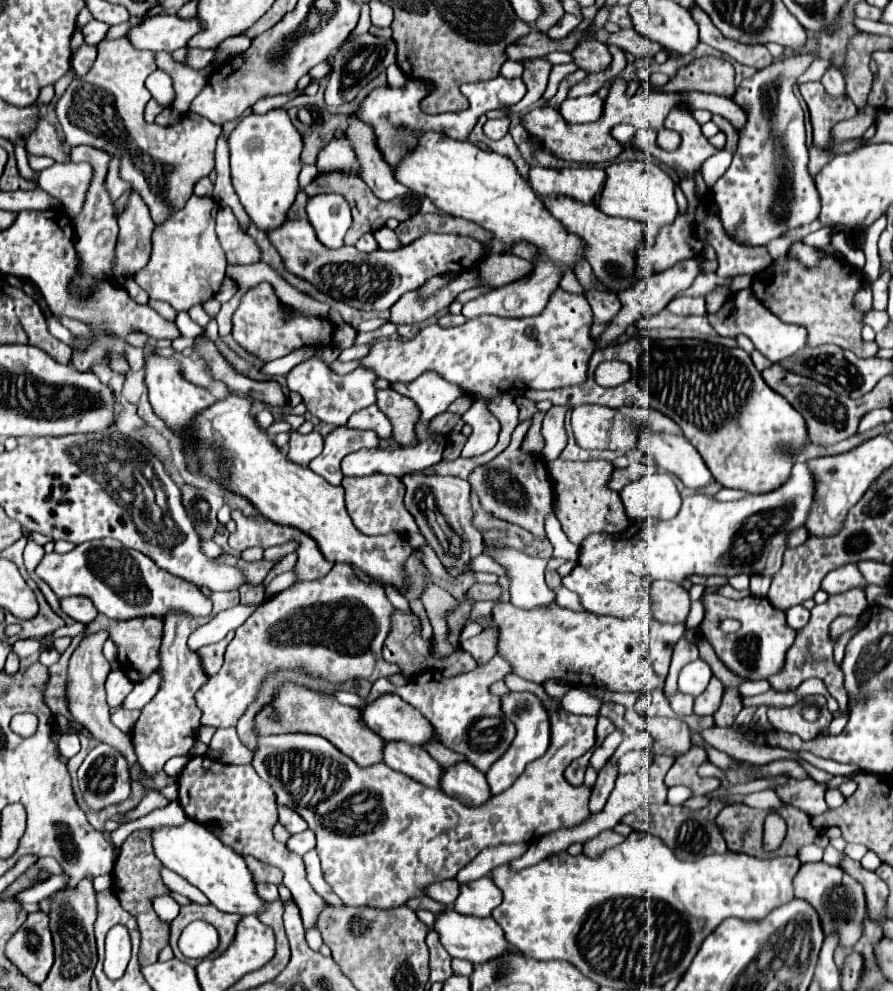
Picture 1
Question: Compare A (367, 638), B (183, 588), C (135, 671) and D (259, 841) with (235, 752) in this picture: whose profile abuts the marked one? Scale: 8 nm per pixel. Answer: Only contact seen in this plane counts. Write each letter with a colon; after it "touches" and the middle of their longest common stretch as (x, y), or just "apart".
A: touches (226, 727)
B: apart
C: apart
D: touches (230, 764)

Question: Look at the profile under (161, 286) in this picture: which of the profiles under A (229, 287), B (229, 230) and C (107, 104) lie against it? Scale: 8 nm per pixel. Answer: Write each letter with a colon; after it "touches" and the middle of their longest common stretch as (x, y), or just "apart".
A: touches (219, 288)
B: touches (218, 237)
C: touches (174, 211)

